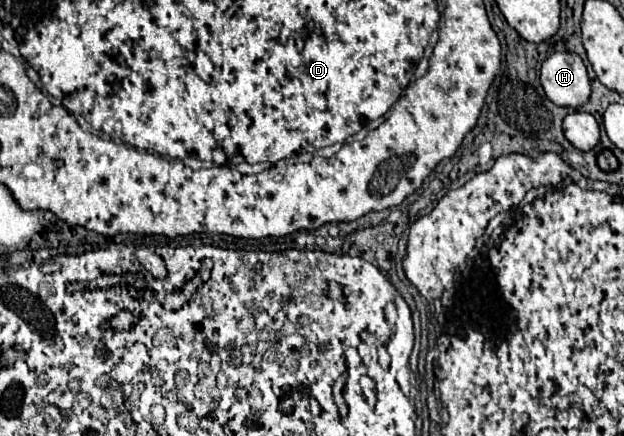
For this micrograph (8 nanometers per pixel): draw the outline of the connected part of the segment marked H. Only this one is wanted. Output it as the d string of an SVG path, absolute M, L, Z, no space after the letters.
M553 53L543 61L541 85L547 97L561 107L581 107L591 93L591 81L577 53Z

